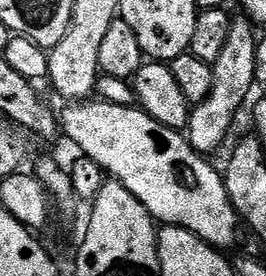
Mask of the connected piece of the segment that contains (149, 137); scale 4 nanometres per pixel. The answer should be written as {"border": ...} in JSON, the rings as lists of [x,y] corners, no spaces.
{"border":[[[85,100],[79,104],[63,107],[58,121],[62,127],[63,137],[68,137],[84,158],[94,160],[101,166],[105,175],[122,183],[131,194],[138,196],[140,203],[148,209],[157,223],[164,226],[180,226],[210,246],[221,252],[229,252],[246,235],[246,227],[240,221],[238,212],[226,192],[223,173],[211,166],[205,155],[199,154],[181,131],[166,128],[158,124],[145,110],[136,106],[115,106],[103,100]]]}

